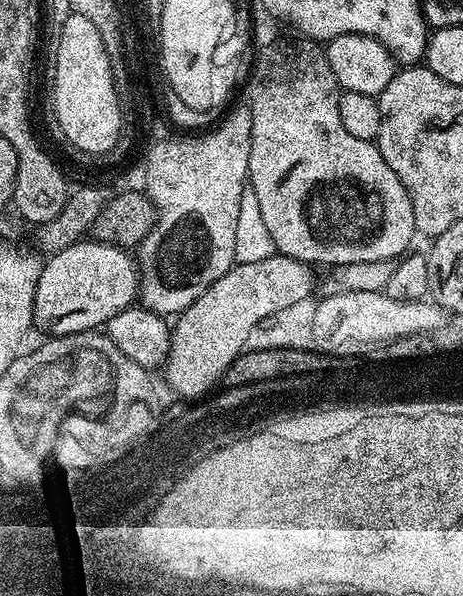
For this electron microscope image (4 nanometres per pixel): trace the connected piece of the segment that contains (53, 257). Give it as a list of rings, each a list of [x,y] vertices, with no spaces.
[[[80,239],[59,252],[52,252],[46,258],[37,283],[34,328],[44,329],[51,337],[67,337],[70,333],[98,330],[106,326],[113,315],[132,308],[139,296],[139,270],[136,258],[127,253],[130,252],[126,248],[94,239]]]

